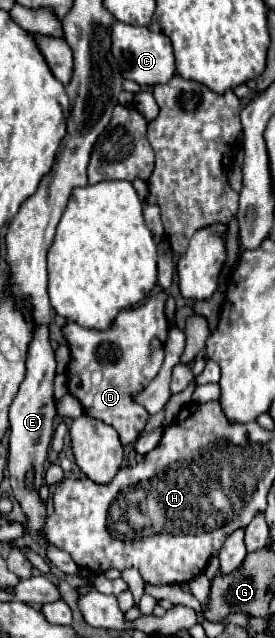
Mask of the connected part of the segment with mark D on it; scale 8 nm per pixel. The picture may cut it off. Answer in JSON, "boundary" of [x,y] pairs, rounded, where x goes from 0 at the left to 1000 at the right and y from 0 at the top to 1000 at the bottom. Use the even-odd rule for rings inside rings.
{"boundary":[[[582,456],[538,466],[538,472],[495,484],[436,487],[385,519],[305,516],[276,506],[247,506],[233,513],[233,528],[262,547],[262,566],[247,572],[247,610],[327,654],[364,657],[429,676],[444,697],[487,694],[538,660],[538,644],[495,632],[487,622],[531,610],[596,566],[589,531],[611,525],[611,503],[596,494],[604,466],[611,462]],[[560,531],[582,534],[582,544],[567,547],[553,541]]]}

